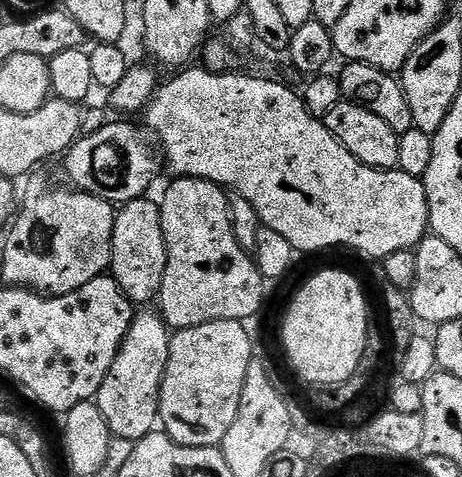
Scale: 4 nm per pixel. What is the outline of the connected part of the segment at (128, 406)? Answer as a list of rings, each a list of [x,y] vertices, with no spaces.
[[[137,313],[133,317],[130,332],[120,345],[118,356],[114,364],[110,364],[110,372],[106,372],[106,380],[102,380],[102,388],[94,399],[102,416],[106,416],[106,424],[111,428],[113,435],[137,443],[157,429],[160,417],[160,389],[171,343],[170,327],[164,323],[159,313]]]

